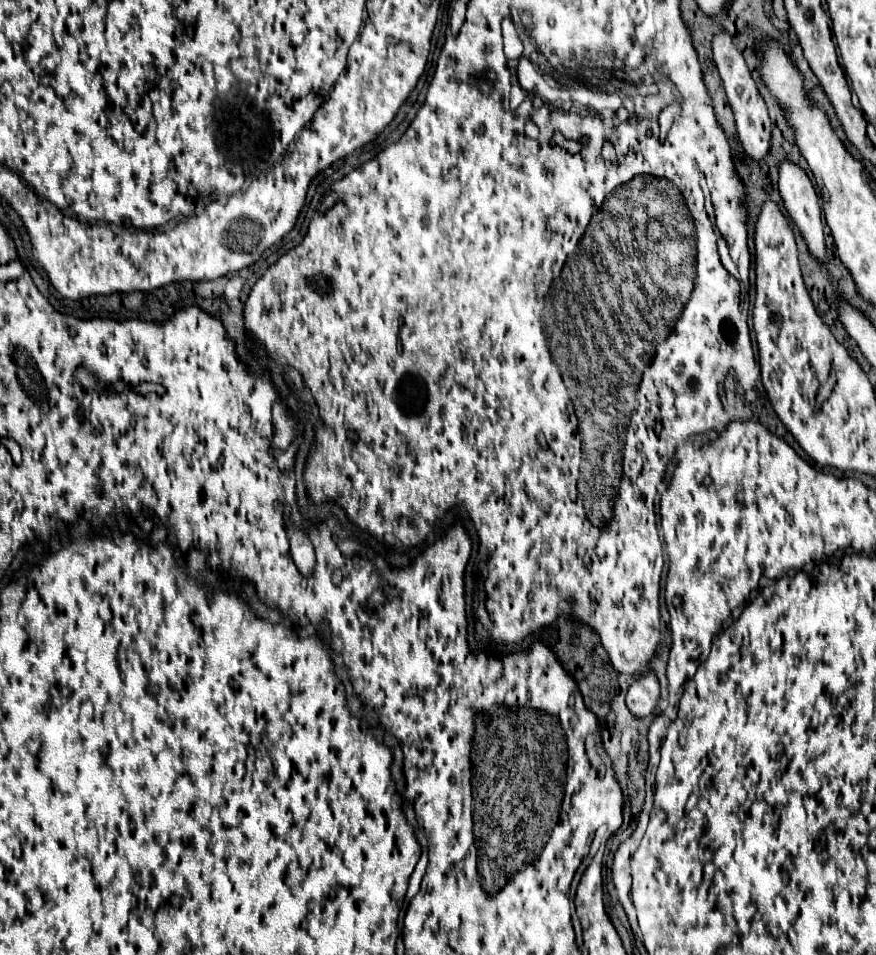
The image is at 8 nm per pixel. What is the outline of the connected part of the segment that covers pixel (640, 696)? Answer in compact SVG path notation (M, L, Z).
M645 673L629 687L627 707L637 719L645 719L647 715L653 715L657 703L659 703L659 681L653 673Z

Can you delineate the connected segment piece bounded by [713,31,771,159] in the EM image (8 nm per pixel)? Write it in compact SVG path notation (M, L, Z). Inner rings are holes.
M721 31L715 41L713 41L713 57L715 63L719 67L719 75L723 79L727 97L731 101L731 109L735 113L735 121L737 121L737 129L739 129L739 139L743 143L743 149L747 151L749 157L753 159L763 159L769 153L771 147L771 121L767 115L767 107L765 101L741 57L741 53L733 47L731 43L731 35L727 31Z

